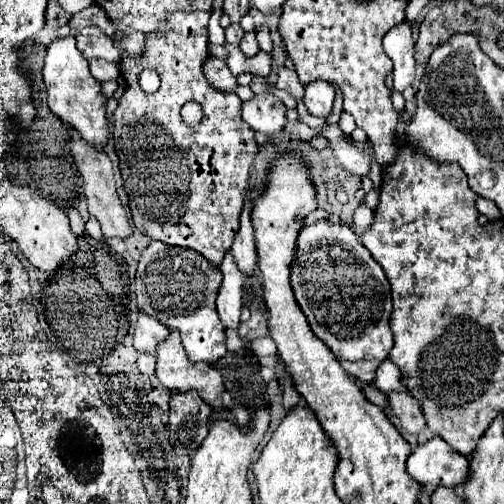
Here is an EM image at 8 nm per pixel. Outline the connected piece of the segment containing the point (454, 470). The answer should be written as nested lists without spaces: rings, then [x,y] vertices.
[[[432,437],[408,457],[408,475],[420,485],[460,485],[468,477],[468,457],[452,451],[442,437]]]

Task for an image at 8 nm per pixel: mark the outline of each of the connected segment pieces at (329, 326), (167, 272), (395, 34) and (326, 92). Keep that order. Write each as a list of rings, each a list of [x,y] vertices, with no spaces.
[[[322,219],[302,227],[290,265],[290,285],[314,335],[324,341],[340,365],[362,383],[372,383],[374,371],[392,349],[388,319],[392,313],[390,285],[382,267],[344,223]]]
[[[152,241],[142,251],[136,271],[138,309],[150,313],[168,329],[178,329],[190,361],[214,363],[226,355],[224,325],[220,323],[220,317],[216,313],[216,297],[220,285],[220,267],[206,261],[206,257],[202,257],[200,253],[166,245],[162,241]]]
[[[410,21],[392,27],[384,39],[384,51],[394,61],[394,91],[402,93],[414,81],[414,41],[410,33]]]
[[[314,81],[306,85],[304,103],[314,117],[328,117],[332,111],[334,101],[334,87],[326,81]]]

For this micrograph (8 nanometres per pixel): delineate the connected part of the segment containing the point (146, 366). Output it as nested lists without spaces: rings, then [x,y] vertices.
[[[140,353],[138,355],[138,361],[136,361],[140,373],[146,373],[146,375],[152,375],[154,373],[154,365],[156,365],[156,357],[150,355],[150,353]]]

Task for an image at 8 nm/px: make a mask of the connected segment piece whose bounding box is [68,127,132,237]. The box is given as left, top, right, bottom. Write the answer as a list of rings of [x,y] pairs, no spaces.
[[[68,129],[70,133],[70,141],[68,141],[68,149],[70,155],[74,159],[74,165],[78,169],[78,173],[82,175],[82,187],[84,187],[84,195],[88,197],[88,211],[92,217],[98,219],[102,233],[108,237],[128,237],[132,233],[130,229],[130,221],[128,215],[124,211],[124,207],[120,205],[120,199],[116,195],[116,183],[114,183],[114,169],[112,169],[112,161],[108,159],[108,155],[92,145],[88,145],[80,133],[76,129]]]

